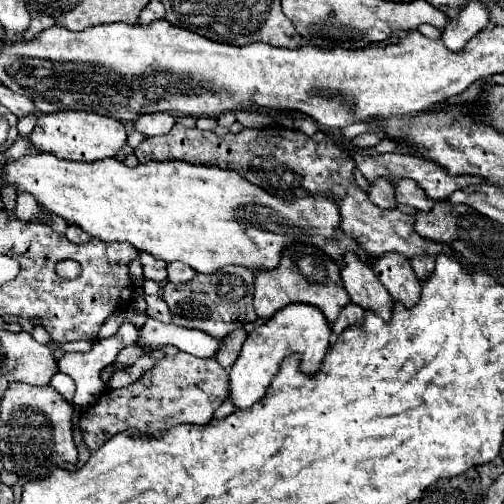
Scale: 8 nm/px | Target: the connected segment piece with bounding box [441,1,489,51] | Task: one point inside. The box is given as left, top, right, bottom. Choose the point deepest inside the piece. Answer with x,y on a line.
473,17

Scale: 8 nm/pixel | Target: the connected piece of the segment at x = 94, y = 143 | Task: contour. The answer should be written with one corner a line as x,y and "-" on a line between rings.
57,111
37,117
37,125
29,141
39,153
53,153
59,159
97,161
105,157
115,157
127,141
127,131
125,125
113,117
97,117
97,113

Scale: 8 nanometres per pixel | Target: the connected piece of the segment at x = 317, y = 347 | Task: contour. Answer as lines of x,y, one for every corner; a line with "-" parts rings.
287,305
269,321
259,325
243,343
243,349
229,371
229,399
235,409
243,411
255,405
269,389
271,377
275,377
281,361
293,353
301,355
301,369
307,375
315,375
329,351
329,335
331,327
319,309
311,305

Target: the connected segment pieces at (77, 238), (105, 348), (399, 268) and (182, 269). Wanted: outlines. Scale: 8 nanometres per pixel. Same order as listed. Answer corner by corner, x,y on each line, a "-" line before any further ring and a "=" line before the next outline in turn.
69,225
65,235
67,235
73,243
85,243
85,241
89,241
89,239
91,239
91,235
89,235
89,233
85,233
85,231
81,231
77,225
=
123,321
123,325
119,327
119,331
113,337
95,341
95,345
93,345
93,349
89,353
67,353
67,355
63,355
57,361
59,363
59,371
65,373
65,375
69,375
75,381
75,385
77,385
75,399
73,399
73,407
75,409
85,409
85,407
93,405
93,401
97,401
97,397
101,397
101,393
105,391
105,383
99,379
101,369
105,369
107,365
111,365
113,359
119,355
119,351
125,349
125,347
135,345
135,341
137,341
137,329
135,329
135,325
129,323
129,321
=
387,253
375,259
373,271
385,285
385,289
391,293
395,303
401,303
407,309
417,305
421,297
421,281
417,279
411,263
403,255
=
179,261
169,263
167,271
169,271
169,277
167,277
167,279
169,279
171,283
175,283
175,285
191,281
191,279
195,277
195,273
197,273
193,267
189,267
189,265
185,265
185,263
179,263

